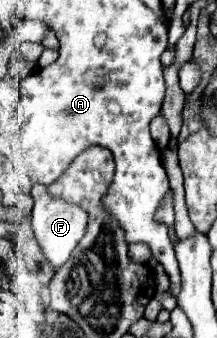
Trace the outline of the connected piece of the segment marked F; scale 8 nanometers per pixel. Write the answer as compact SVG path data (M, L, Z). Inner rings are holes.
M34 184L32 188L32 196L34 196L34 210L32 210L32 230L34 236L46 256L46 260L58 268L62 266L68 256L72 254L72 250L76 248L76 244L80 242L80 238L84 236L84 228L86 228L86 212L80 206L68 204L64 200L56 200L46 192L44 184Z

